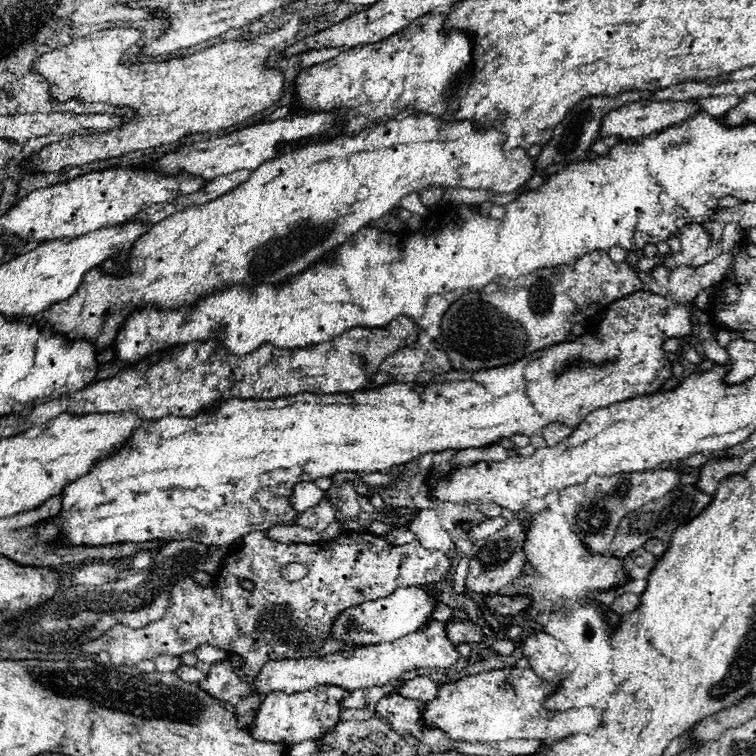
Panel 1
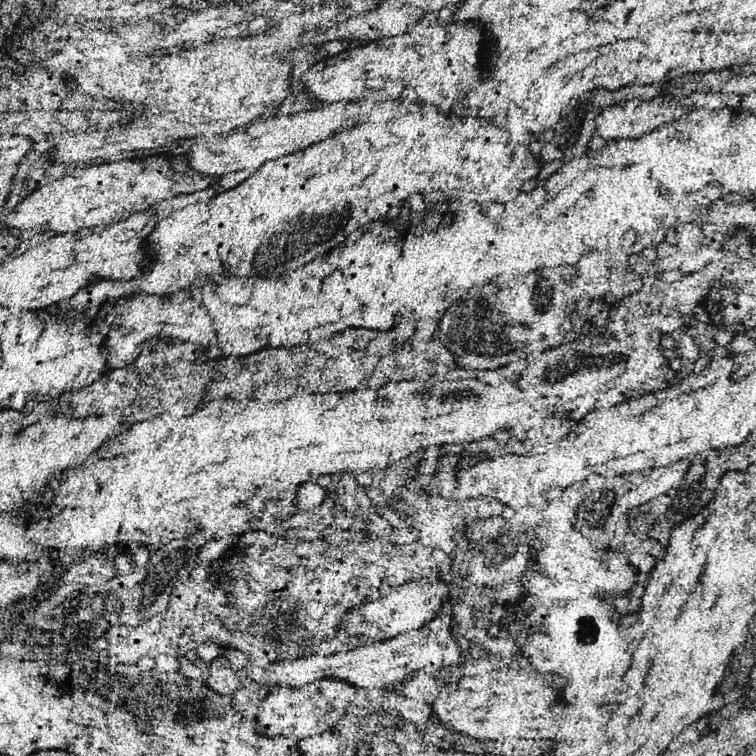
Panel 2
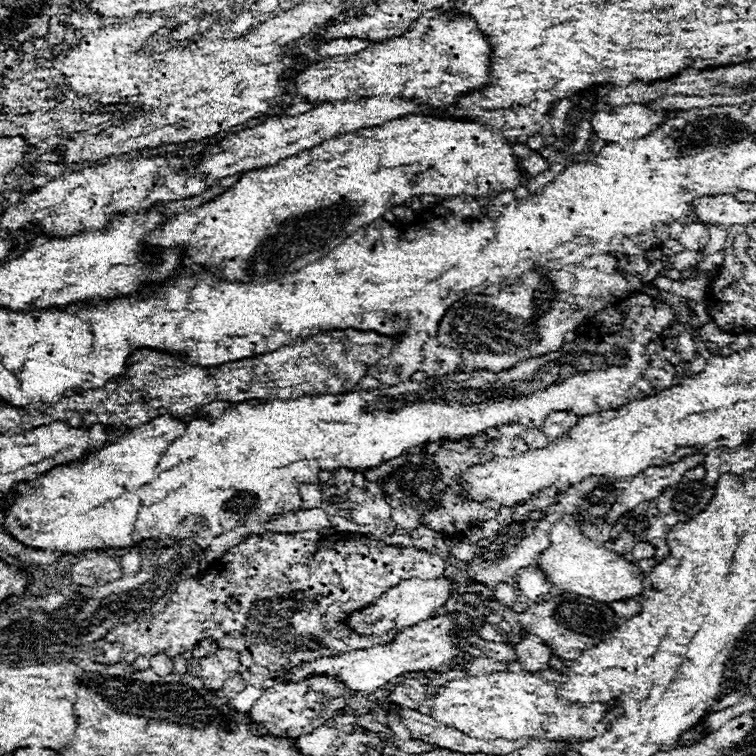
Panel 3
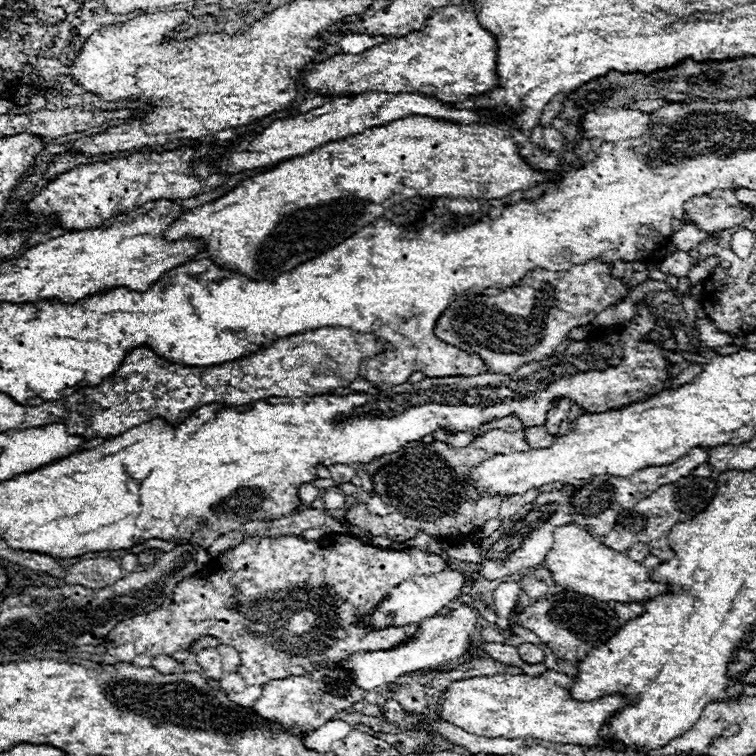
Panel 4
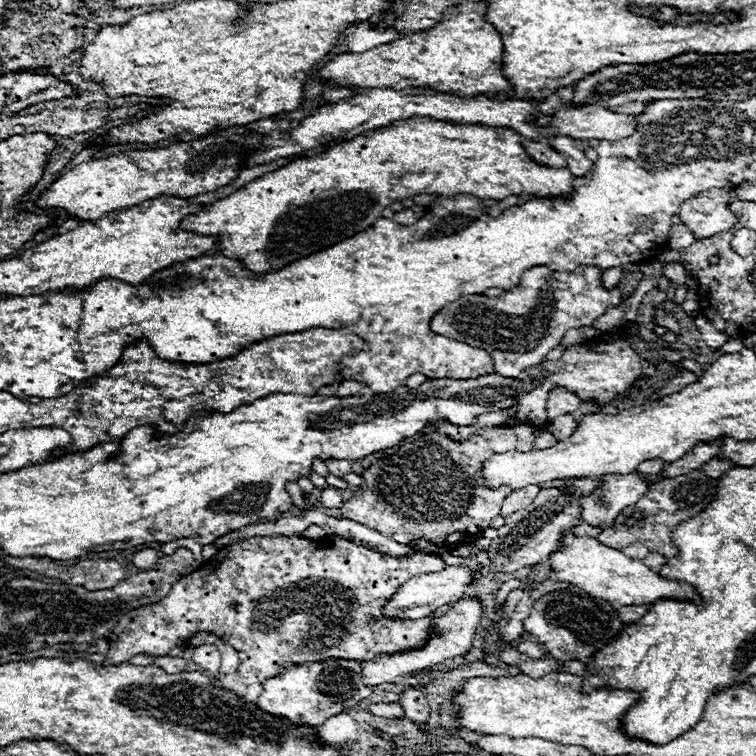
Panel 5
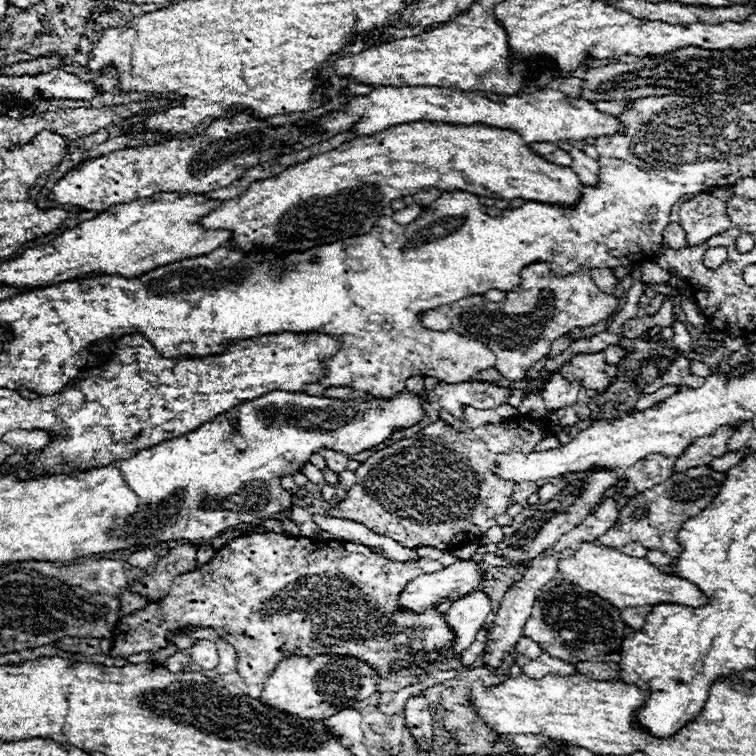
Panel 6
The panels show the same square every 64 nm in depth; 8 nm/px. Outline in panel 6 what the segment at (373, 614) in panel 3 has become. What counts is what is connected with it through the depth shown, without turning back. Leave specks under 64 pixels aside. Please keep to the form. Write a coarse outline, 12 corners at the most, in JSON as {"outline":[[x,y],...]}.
{"outline":[[456,560],[408,582],[412,612],[462,598],[484,584],[482,562]]}

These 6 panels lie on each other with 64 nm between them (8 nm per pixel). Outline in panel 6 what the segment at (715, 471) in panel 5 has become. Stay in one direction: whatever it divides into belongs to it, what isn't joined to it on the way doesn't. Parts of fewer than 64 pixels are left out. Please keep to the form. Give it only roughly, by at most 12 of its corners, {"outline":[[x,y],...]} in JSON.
{"outline":[[748,448],[728,452],[710,466],[726,472],[734,468],[748,452]]}

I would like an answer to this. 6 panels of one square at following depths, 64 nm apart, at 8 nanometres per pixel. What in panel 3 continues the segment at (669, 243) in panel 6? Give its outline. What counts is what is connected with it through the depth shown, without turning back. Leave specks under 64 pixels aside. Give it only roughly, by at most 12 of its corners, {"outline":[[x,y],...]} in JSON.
{"outline":[[700,222],[684,224],[678,244],[700,250],[708,240]]}

